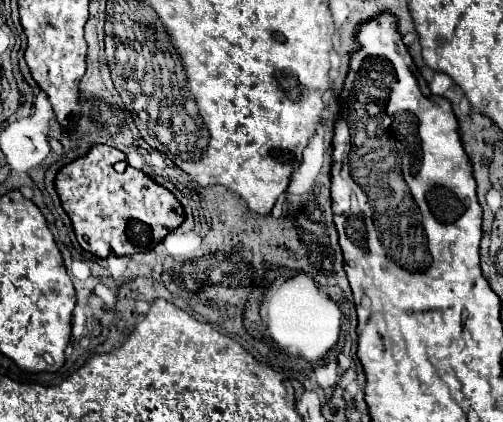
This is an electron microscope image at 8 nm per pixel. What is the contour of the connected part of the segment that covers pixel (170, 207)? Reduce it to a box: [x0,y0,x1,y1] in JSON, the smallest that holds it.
[56,145,184,259]

